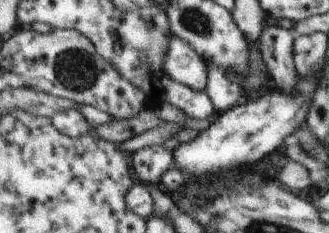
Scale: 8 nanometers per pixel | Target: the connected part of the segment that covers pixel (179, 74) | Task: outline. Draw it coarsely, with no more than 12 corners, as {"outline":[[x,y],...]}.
{"outline":[[170,35],[162,65],[172,80],[207,93],[208,65]]}

